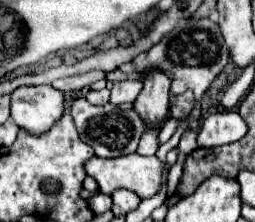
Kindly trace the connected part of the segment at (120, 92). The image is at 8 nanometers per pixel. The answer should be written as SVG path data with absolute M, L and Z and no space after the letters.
M126 79L126 81L114 83L110 103L114 103L114 105L134 103L136 97L140 95L140 91L142 91L142 81L138 81L138 79Z

